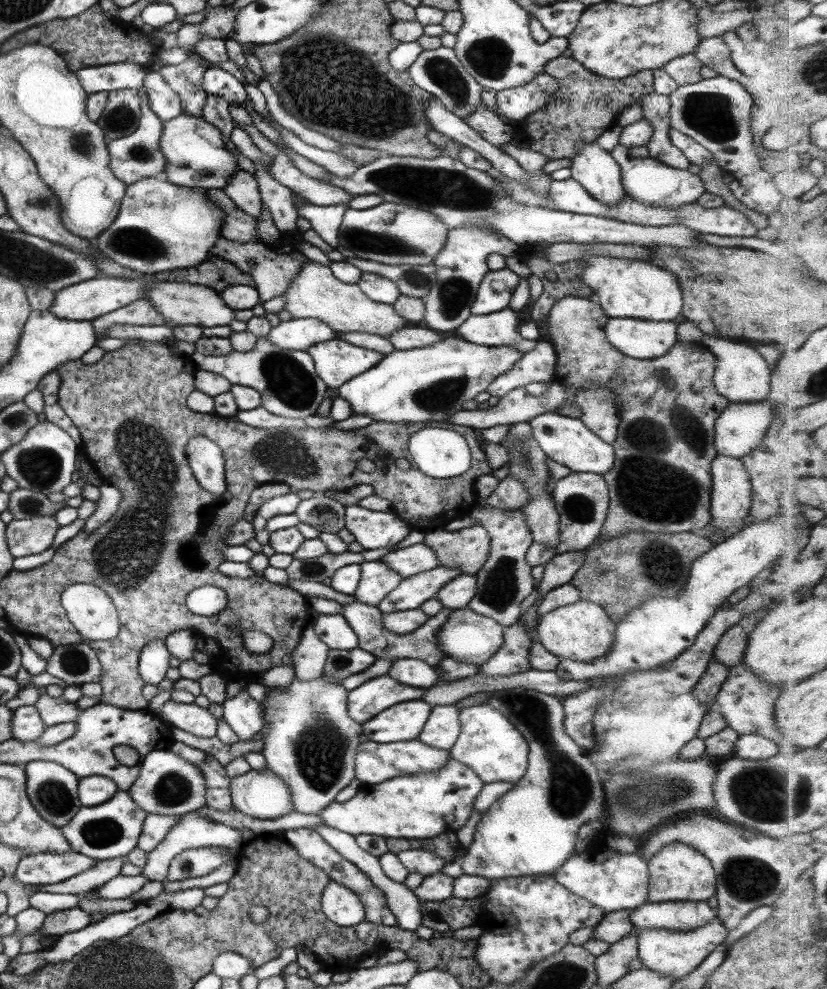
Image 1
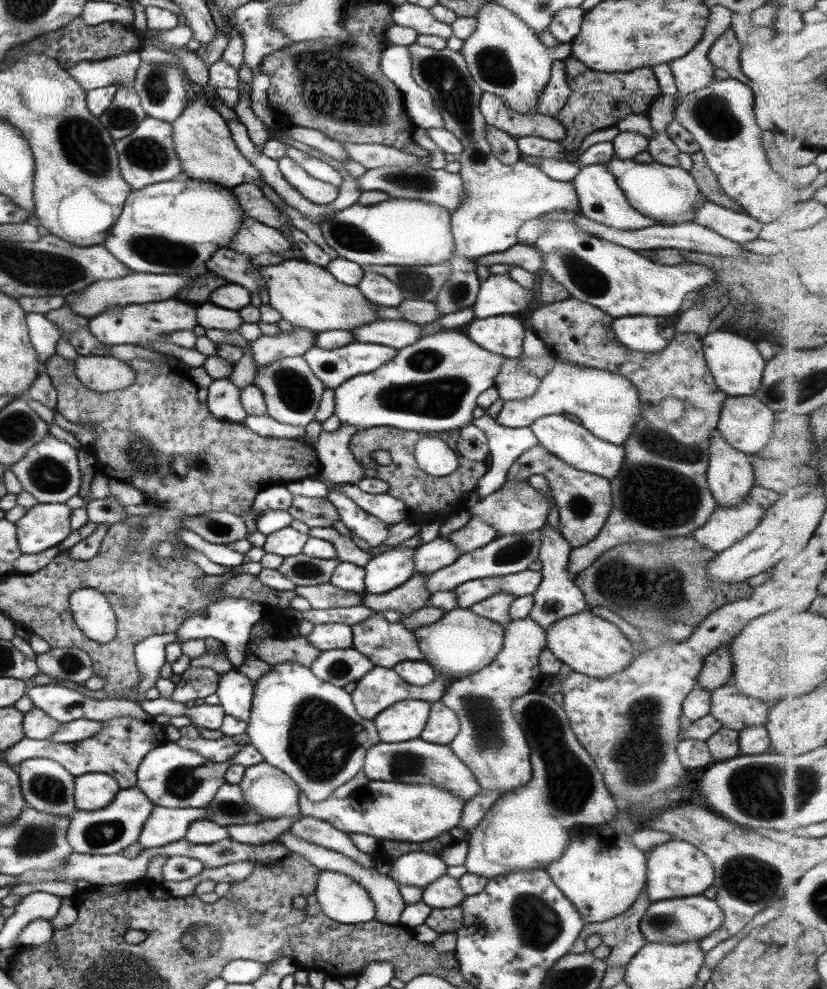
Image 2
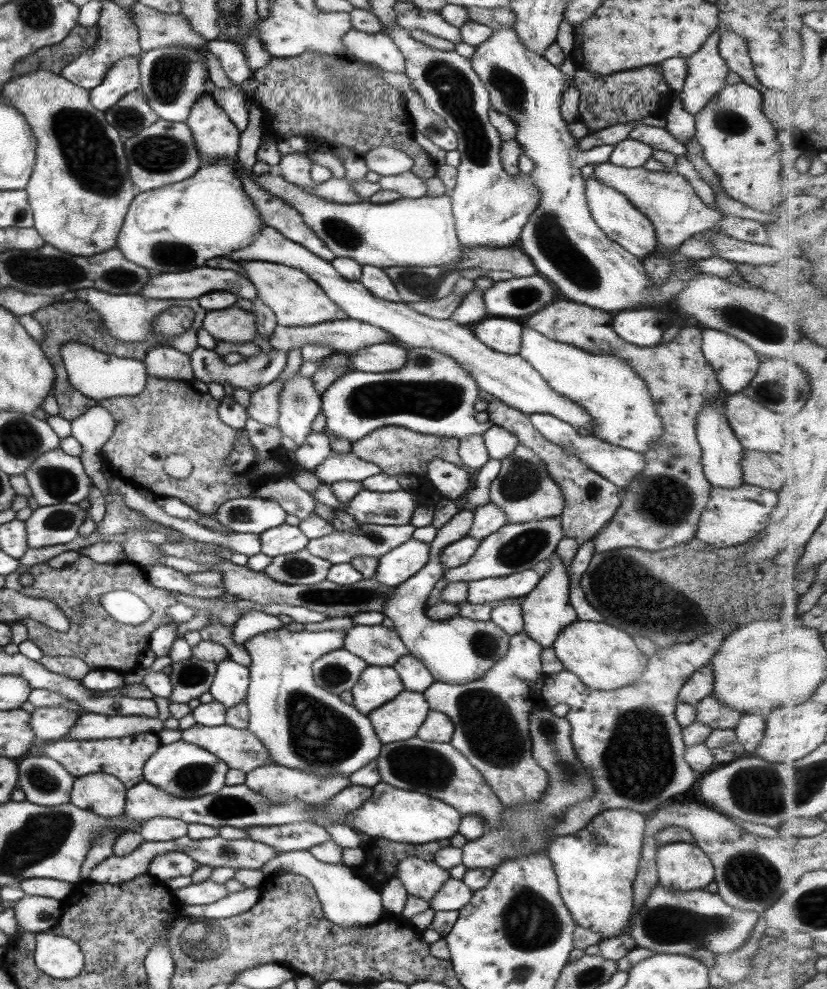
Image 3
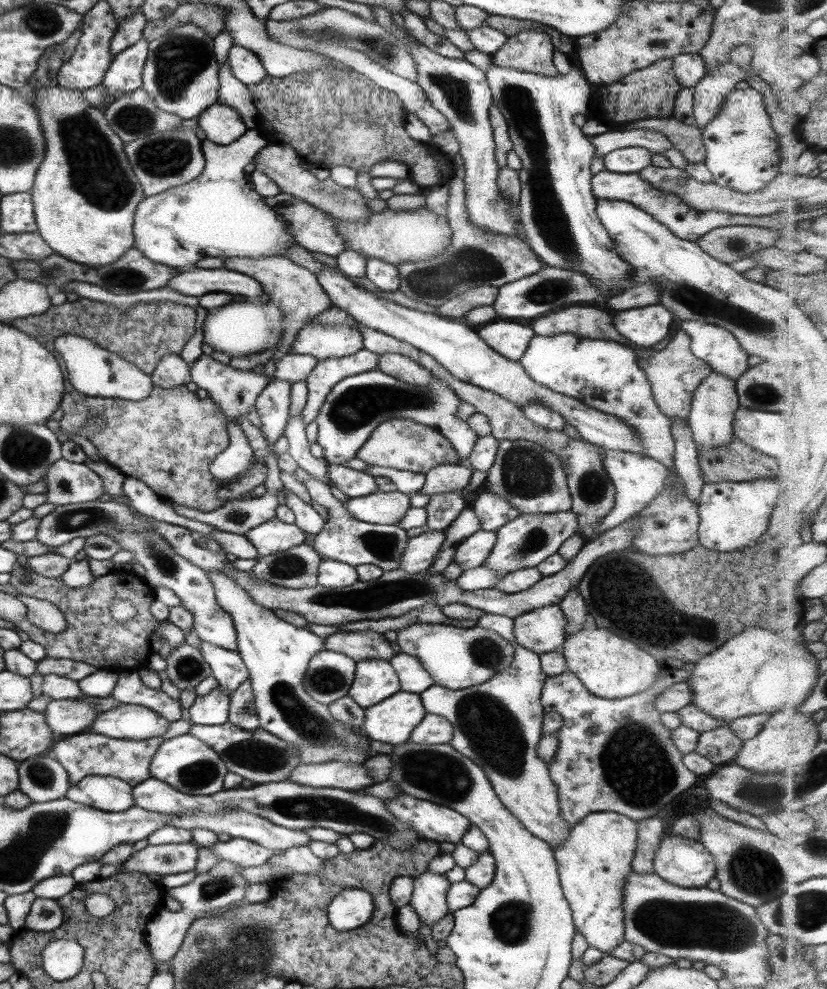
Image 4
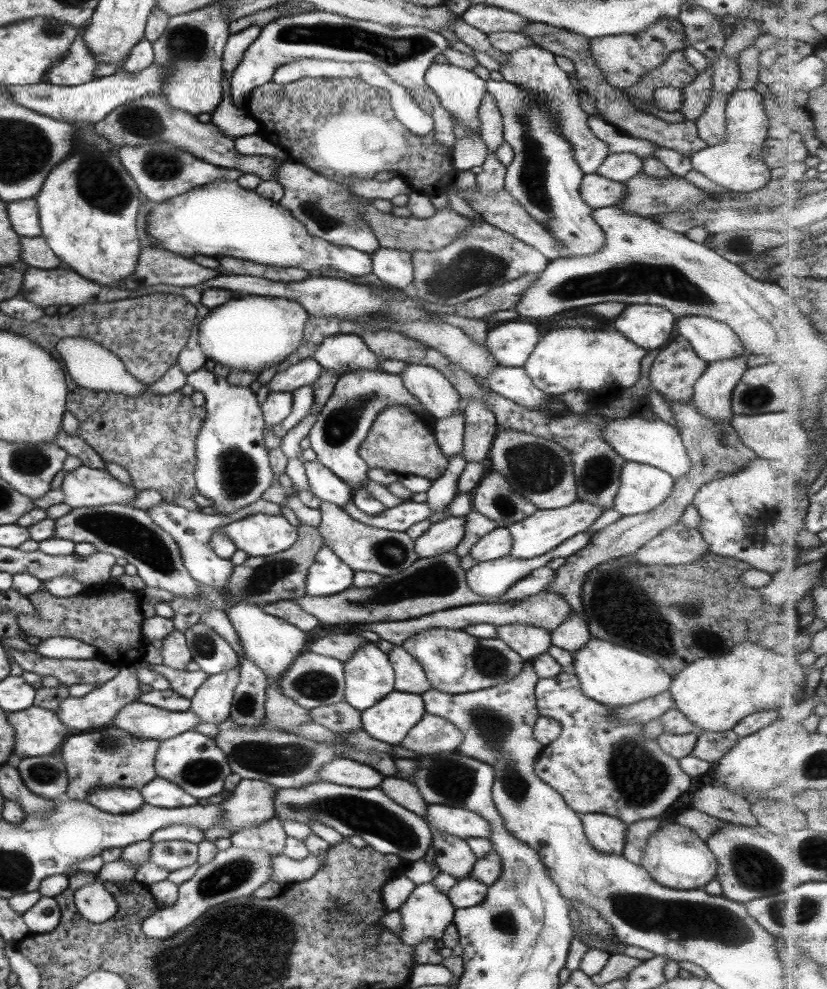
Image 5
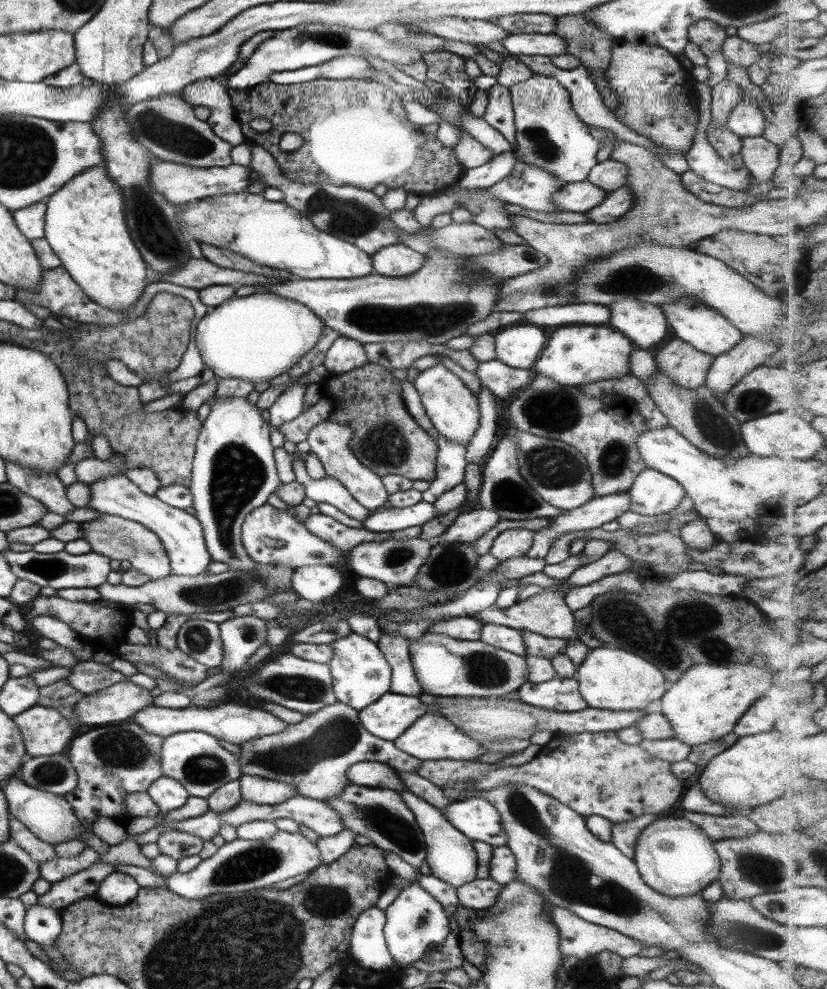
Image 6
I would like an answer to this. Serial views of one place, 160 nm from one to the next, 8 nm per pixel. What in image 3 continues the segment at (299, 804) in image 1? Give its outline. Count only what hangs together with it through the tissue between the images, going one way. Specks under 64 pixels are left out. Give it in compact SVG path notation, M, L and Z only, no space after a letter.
M284 627L279 629L269 630L267 632L261 632L259 634L254 634L251 638L240 641L242 648L247 651L249 654L249 682L246 694L245 703L248 710L248 726L246 730L251 732L251 735L254 735L255 738L258 738L261 741L261 744L269 751L272 762L276 765L287 767L290 769L299 769L303 772L312 774L316 777L330 777L331 775L345 775L349 776L352 772L359 770L362 766L365 766L368 762L371 762L373 759L377 758L379 751L381 750L382 744L379 742L379 739L371 727L371 722L367 719L367 716L360 714L353 708L352 704L345 704L339 696L333 695L319 689L315 686L315 682L312 678L311 664L320 658L322 655L332 652L333 650L339 650L343 648L342 640L345 630L327 630L327 631L307 631L303 629L300 632L290 632Z

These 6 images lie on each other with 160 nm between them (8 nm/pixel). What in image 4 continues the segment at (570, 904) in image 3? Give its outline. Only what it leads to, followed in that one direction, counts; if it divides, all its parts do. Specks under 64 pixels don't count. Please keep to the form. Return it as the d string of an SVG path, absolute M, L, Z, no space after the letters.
M590 812L570 827L567 840L556 846L553 856L557 863L558 877L563 896L572 912L575 933L583 936L589 947L607 954L612 947L624 942L622 923L622 882L630 870L636 843L636 821L615 812Z

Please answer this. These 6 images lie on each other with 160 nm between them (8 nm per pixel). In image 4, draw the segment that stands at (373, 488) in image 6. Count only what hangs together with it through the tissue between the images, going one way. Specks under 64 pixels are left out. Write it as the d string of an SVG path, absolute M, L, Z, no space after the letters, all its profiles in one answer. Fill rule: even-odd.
M377 369L355 373L335 383L325 397L315 420L317 432L314 442L323 449L323 459L328 464L343 465L357 455L375 425L391 417L406 418L427 425L444 436L455 449L459 464L465 464L477 436L468 428L466 420L459 420L454 416L459 403L458 396L446 382L434 376L426 386L413 386ZM377 490L367 496L348 498L343 507L357 520L378 525L396 524L409 506L409 495L398 490L381 492Z

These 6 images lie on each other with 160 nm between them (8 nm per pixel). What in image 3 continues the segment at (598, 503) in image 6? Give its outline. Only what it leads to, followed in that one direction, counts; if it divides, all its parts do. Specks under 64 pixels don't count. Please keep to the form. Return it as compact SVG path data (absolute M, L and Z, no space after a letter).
M558 517L524 523L505 523L495 532L480 540L472 557L457 568L445 569L442 578L448 582L463 581L468 583L484 578L504 577L524 570L532 569L537 562L550 558L557 543L564 537L564 530Z

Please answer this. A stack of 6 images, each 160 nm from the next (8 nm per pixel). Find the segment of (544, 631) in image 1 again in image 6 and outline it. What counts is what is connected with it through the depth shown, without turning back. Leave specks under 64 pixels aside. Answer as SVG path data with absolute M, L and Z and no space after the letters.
M607 646L589 650L576 668L578 692L587 707L615 710L644 710L656 707L668 684L654 665L634 653Z

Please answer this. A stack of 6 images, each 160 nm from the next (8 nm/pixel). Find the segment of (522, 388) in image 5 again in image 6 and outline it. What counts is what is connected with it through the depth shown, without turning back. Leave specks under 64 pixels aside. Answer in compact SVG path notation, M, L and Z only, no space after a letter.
M497 359L476 361L474 375L483 387L488 388L494 397L507 399L510 394L518 394L519 388L525 388L531 382L528 370L509 368Z

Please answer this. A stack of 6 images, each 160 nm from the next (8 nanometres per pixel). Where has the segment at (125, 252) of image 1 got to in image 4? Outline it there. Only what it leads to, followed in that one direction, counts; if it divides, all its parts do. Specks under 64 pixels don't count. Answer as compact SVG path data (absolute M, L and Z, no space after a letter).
M246 129L237 140L229 144L218 145L205 138L201 139L201 150L204 156L204 168L199 177L191 182L161 192L159 196L143 198L135 208L133 215L133 247L143 256L157 264L171 268L183 268L195 264L205 256L215 258L267 258L283 256L289 247L295 245L293 236L287 230L287 224L267 207L261 196L258 196L245 178L243 168L266 145L266 140L258 129Z

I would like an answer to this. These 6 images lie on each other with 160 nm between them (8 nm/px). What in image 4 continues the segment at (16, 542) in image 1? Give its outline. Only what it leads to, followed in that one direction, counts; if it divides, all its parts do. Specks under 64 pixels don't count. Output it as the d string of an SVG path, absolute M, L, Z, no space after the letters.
M99 499L56 506L51 514L40 518L34 539L54 547L61 546L77 536L87 538L92 534L108 536L121 550L131 552L132 561L143 566L145 573L142 578L149 588L154 590L161 586L171 590L179 598L180 606L192 614L192 628L201 641L217 645L223 650L237 650L236 632L231 617L216 603L211 581L206 579L205 573L198 566L177 554L133 507L113 500L100 502Z

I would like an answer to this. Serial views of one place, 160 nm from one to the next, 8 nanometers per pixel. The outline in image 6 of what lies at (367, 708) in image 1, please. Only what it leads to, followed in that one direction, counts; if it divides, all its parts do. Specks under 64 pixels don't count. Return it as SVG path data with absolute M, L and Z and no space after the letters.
M350 632L346 636L333 640L328 646L333 651L333 656L326 664L329 665L333 695L337 702L359 712L383 694L390 692L391 670L374 642Z

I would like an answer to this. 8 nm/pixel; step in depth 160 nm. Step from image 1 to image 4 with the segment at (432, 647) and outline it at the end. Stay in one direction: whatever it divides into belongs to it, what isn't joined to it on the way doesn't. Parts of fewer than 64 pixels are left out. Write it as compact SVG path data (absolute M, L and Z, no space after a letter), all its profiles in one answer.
M372 630L337 631L324 638L323 649L344 654L354 662L371 660L371 658L388 662L394 656L389 643L383 634Z

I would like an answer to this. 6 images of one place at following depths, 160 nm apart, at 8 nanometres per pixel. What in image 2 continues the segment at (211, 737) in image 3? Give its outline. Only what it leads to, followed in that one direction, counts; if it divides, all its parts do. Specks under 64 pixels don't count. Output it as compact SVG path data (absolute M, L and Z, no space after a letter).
M224 735L218 739L179 737L176 743L181 748L198 752L204 759L214 763L225 762L225 760L237 754L246 745L239 736Z

